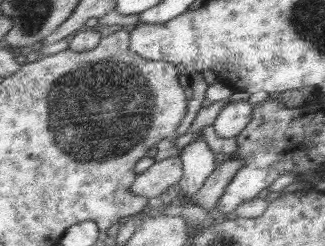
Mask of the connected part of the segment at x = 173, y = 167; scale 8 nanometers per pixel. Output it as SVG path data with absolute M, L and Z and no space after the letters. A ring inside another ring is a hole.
M169 157L155 162L142 174L136 174L130 186L133 194L153 198L163 194L168 188L177 185L183 176L183 166L179 157Z

